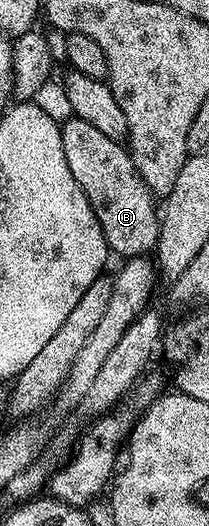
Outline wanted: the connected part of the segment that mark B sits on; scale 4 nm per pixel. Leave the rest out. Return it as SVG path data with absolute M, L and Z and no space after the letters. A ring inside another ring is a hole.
M75 116L60 122L60 126L67 167L71 167L75 183L79 183L83 195L87 195L110 250L121 259L140 257L156 250L159 215L155 209L153 211L151 195L140 178L131 175L134 167L126 146L121 141L112 141L99 127L91 127L91 123Z

